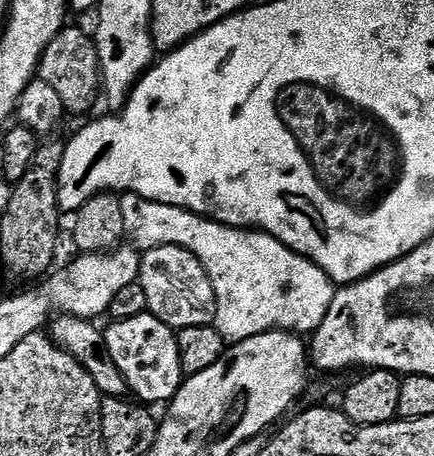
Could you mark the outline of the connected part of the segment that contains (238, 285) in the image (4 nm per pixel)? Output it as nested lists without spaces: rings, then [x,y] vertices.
[[[129,193],[121,196],[122,208],[124,209],[124,225],[126,226],[127,236],[132,240],[143,252],[152,250],[154,247],[189,247],[195,246],[194,242],[198,239],[198,247],[196,246],[196,254],[202,260],[202,264],[206,266],[206,271],[210,274],[210,279],[214,282],[214,290],[218,292],[218,317],[216,326],[222,332],[227,341],[241,341],[248,337],[256,337],[263,335],[269,331],[292,331],[295,333],[312,333],[320,325],[320,321],[324,321],[324,317],[328,313],[328,309],[334,300],[334,292],[336,284],[334,280],[327,274],[324,267],[319,267],[313,260],[306,258],[304,255],[298,254],[291,247],[286,247],[275,235],[268,235],[261,229],[247,229],[245,227],[230,227],[227,223],[218,223],[215,219],[208,219],[201,215],[196,215],[192,211],[186,210],[185,207],[173,207],[172,205],[164,205],[163,203],[153,203],[151,199],[142,199],[139,195]]]

